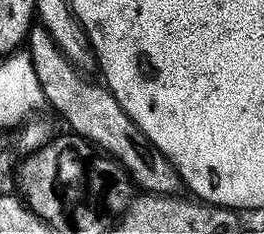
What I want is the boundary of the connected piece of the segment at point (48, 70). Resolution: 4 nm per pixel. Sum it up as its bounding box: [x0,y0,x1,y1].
[26,25,181,195]

